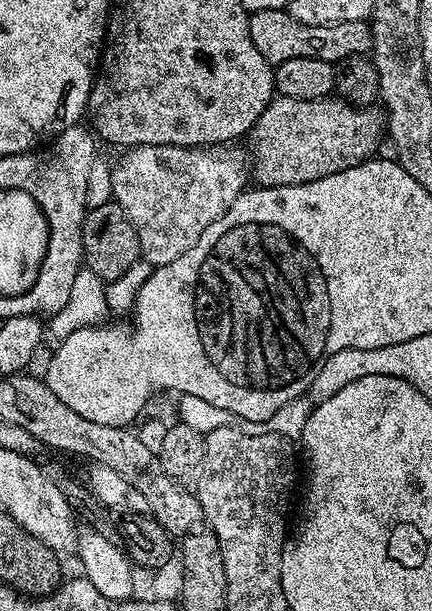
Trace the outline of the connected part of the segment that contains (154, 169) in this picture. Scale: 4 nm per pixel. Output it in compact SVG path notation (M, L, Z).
M143 145L130 147L119 162L115 162L112 170L112 199L121 206L126 214L128 220L136 230L138 236L141 255L140 257L151 263L155 268L158 266L166 266L171 261L178 259L197 243L199 236L203 236L203 232L207 232L207 228L211 228L211 224L215 224L215 220L219 220L231 208L231 204L235 204L235 200L246 189L247 183L247 162L240 158L239 155L233 151L233 148L194 148L191 146L177 146L177 145Z

